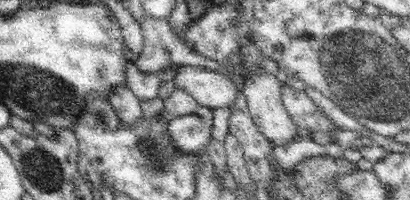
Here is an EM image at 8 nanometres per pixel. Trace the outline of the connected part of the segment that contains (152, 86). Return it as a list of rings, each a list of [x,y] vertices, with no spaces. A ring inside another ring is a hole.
[[[133,60],[125,62],[124,72],[126,85],[139,98],[139,101],[149,101],[155,99],[159,85],[163,81],[169,81],[174,78],[177,66],[167,67],[162,72],[143,72]]]

